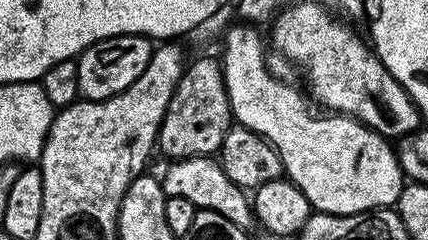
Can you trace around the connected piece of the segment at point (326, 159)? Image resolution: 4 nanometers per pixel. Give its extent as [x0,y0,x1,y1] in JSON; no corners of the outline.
[221,23,405,215]

